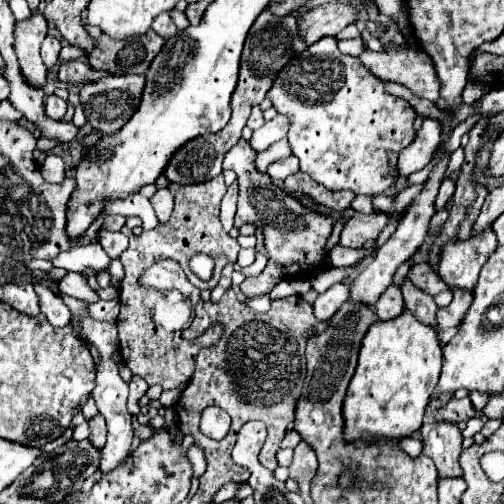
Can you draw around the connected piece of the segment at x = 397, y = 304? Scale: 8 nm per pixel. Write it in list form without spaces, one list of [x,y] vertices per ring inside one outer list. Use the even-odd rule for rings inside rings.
[[[389,286],[377,300],[375,304],[375,312],[379,316],[379,320],[393,320],[399,314],[403,314],[405,306],[403,306],[403,296],[401,290],[397,286]]]

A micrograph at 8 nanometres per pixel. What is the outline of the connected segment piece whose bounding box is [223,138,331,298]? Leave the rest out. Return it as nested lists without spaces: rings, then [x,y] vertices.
[[[239,140],[223,160],[223,168],[229,168],[237,174],[239,180],[239,204],[235,214],[235,226],[243,222],[251,222],[261,228],[265,238],[265,248],[269,254],[269,264],[259,276],[245,278],[241,284],[241,292],[247,298],[257,298],[261,294],[269,294],[273,286],[283,278],[309,278],[315,270],[329,266],[329,254],[325,252],[325,244],[331,236],[331,216],[313,212],[305,208],[293,194],[287,194],[279,186],[271,182],[267,174],[259,174],[255,170],[255,152],[247,140]]]

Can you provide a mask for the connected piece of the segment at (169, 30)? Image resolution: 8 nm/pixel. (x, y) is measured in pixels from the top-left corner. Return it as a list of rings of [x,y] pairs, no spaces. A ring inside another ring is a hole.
[[[169,12],[159,14],[159,16],[153,20],[153,26],[151,26],[151,28],[153,28],[161,38],[171,38],[171,36],[177,34],[177,28],[175,28]]]

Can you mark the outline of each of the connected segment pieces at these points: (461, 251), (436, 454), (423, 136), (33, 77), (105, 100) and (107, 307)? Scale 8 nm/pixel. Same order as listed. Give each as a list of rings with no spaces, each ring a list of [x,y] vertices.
[[[491,228],[465,242],[453,242],[453,246],[447,244],[441,252],[439,276],[449,288],[473,290],[483,264],[495,252],[495,248],[497,240]]]
[[[431,422],[423,424],[419,432],[423,440],[423,452],[435,462],[439,480],[463,476],[459,466],[463,436],[459,428],[449,422]]]
[[[423,118],[421,128],[417,130],[415,140],[399,152],[399,174],[403,178],[407,178],[409,174],[423,170],[431,158],[433,152],[439,144],[439,136],[441,136],[441,124],[435,118]]]
[[[39,8],[31,10],[31,18],[15,22],[15,52],[23,76],[33,86],[45,86],[47,68],[39,54],[45,36],[47,36],[47,20],[39,12]]]
[[[107,74],[97,82],[83,84],[79,90],[79,100],[93,130],[103,134],[103,128],[121,128],[129,120],[129,116],[137,110],[143,86],[145,86],[145,76],[131,76],[131,74],[125,74],[125,76]]]
[[[99,300],[95,304],[89,304],[89,310],[87,310],[89,316],[97,318],[97,320],[107,320],[107,322],[115,322],[117,320],[117,314],[119,314],[119,300]]]

